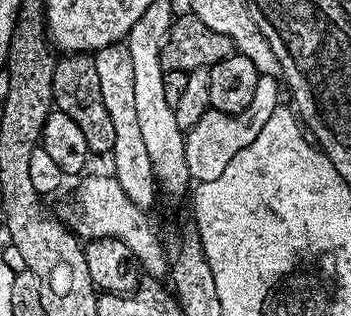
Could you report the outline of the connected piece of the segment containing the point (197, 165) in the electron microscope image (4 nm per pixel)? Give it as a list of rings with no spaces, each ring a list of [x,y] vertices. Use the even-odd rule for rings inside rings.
[[[261,76],[258,80],[258,88],[254,91],[254,100],[250,100],[250,108],[237,114],[227,114],[209,109],[187,130],[184,135],[184,147],[186,148],[186,168],[190,168],[190,176],[193,183],[199,184],[218,180],[222,172],[226,172],[226,164],[242,152],[250,144],[254,144],[254,139],[258,132],[262,132],[262,127],[266,125],[266,120],[270,120],[270,115],[276,111],[276,107],[281,105],[280,98],[281,87],[276,87],[277,79],[272,76]],[[280,89],[280,90],[279,90]]]

